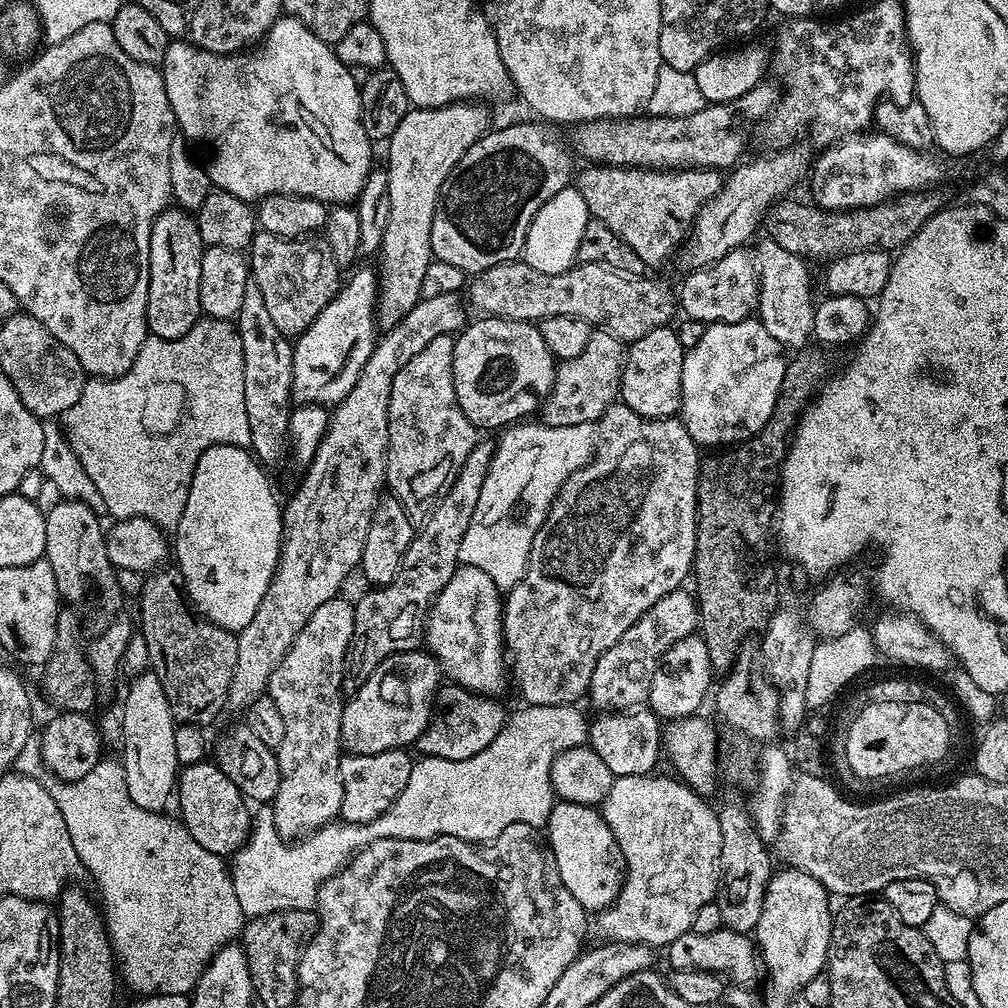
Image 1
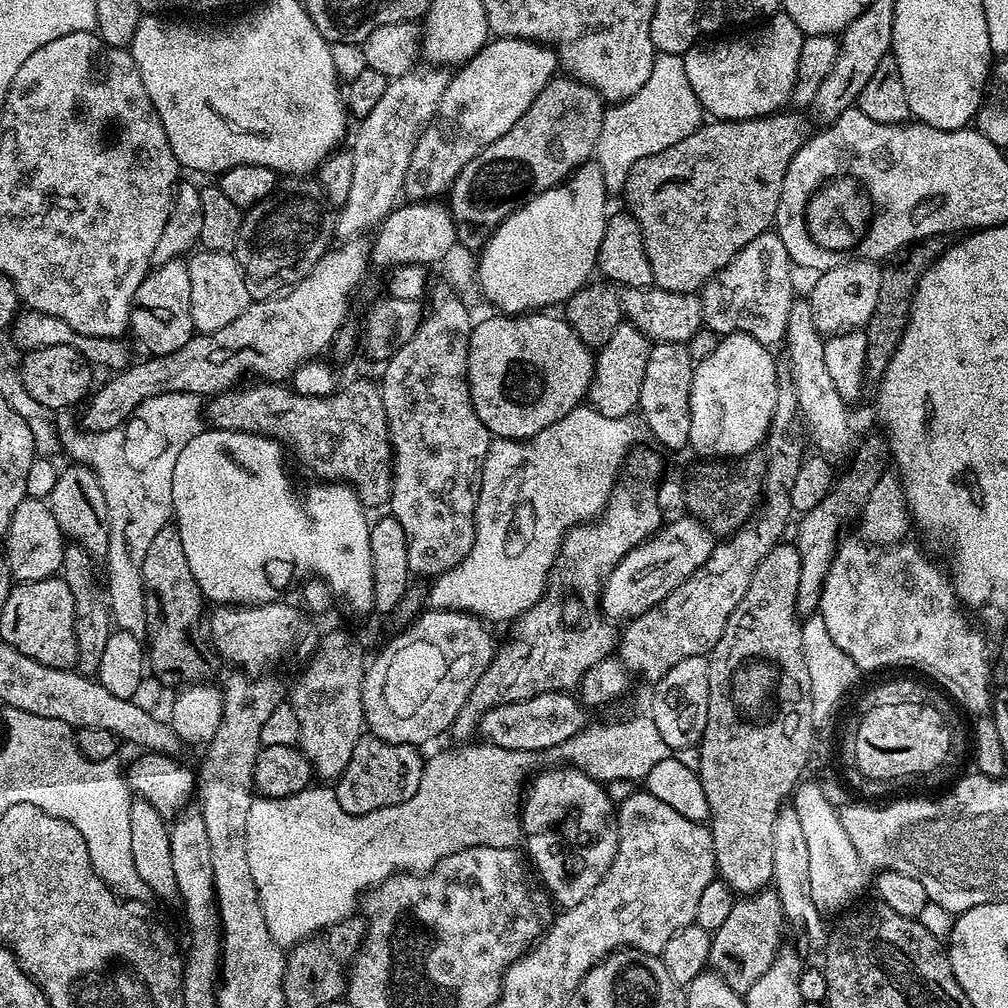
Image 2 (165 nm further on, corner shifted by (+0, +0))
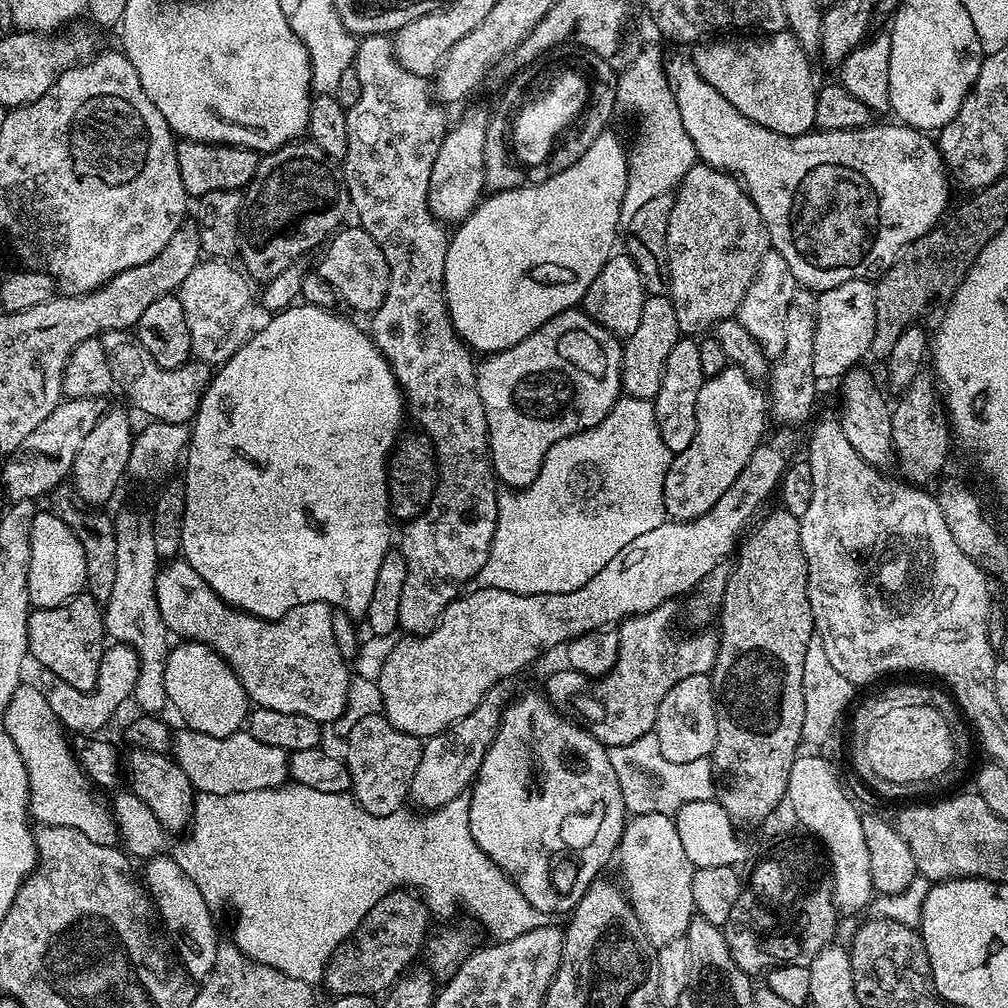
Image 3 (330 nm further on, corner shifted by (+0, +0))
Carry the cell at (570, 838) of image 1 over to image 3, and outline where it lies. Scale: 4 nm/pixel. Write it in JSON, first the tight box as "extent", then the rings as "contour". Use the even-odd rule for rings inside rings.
{"extent":[468,690,626,914],"contour":[[[536,690],[536,692],[524,692],[515,697],[509,703],[508,707],[504,709],[502,718],[500,719],[500,729],[494,734],[494,742],[490,742],[490,750],[486,750],[486,758],[482,758],[482,766],[478,770],[475,781],[470,789],[470,795],[468,796],[468,813],[470,814],[470,834],[474,836],[474,842],[478,842],[478,846],[490,859],[495,862],[501,870],[503,870],[505,876],[516,885],[516,888],[526,898],[526,902],[530,902],[530,906],[534,906],[539,912],[546,912],[549,914],[555,914],[555,912],[564,912],[563,914],[571,913],[572,909],[576,907],[576,904],[582,898],[582,894],[586,894],[588,887],[593,884],[595,880],[601,875],[600,872],[608,864],[608,859],[617,855],[620,839],[624,833],[624,826],[626,823],[626,809],[623,804],[622,790],[618,786],[618,774],[614,774],[614,766],[610,766],[610,758],[608,757],[608,749],[604,747],[602,742],[598,742],[598,738],[594,738],[589,734],[587,730],[583,728],[581,724],[576,723],[575,720],[562,715],[558,709],[548,701],[547,696],[544,695],[543,691]]]}

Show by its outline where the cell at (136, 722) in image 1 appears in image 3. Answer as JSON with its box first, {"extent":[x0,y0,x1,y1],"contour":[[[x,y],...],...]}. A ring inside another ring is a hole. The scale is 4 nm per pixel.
{"extent":[142,854,221,981],"contour":[[[157,854],[147,861],[142,868],[142,883],[152,897],[161,925],[179,959],[180,965],[188,971],[193,981],[205,980],[214,970],[214,958],[218,954],[221,941],[216,940],[216,920],[213,909],[208,907],[206,898],[198,891],[198,886],[186,878],[186,870],[178,866],[171,855]]]}

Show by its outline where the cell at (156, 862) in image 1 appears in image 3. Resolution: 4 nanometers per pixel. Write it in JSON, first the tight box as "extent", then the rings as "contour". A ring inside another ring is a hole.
{"extent":[2,682,118,846],"contour":[[[21,682],[14,690],[6,706],[6,714],[2,717],[2,726],[26,766],[31,819],[40,826],[73,828],[86,834],[90,842],[98,842],[102,846],[115,845],[118,833],[109,805],[103,804],[96,797],[97,789],[88,775],[80,769],[80,763],[76,761],[70,747],[69,737],[62,731],[61,724],[35,683]]]}

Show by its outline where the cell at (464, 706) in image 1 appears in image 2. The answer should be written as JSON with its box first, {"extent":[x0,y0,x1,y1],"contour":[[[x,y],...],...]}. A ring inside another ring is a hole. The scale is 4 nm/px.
{"extent":[478,692,590,754],"contour":[[[547,692],[538,694],[529,700],[515,700],[509,704],[494,706],[490,711],[485,712],[484,717],[480,720],[478,736],[483,743],[492,744],[495,748],[543,754],[544,751],[547,753],[549,750],[557,748],[559,744],[588,727],[590,717],[587,714],[589,715],[585,705],[572,692]]]}

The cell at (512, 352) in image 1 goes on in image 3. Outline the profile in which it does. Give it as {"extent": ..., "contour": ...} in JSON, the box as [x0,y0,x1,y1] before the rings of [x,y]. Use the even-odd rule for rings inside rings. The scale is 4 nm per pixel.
{"extent":[476,307,622,490],"contour":[[[574,307],[550,318],[550,322],[534,330],[534,334],[522,338],[522,342],[485,355],[481,359],[484,361],[476,364],[476,385],[482,398],[482,410],[486,410],[488,455],[493,473],[505,489],[519,490],[532,484],[554,442],[590,430],[610,414],[622,396],[621,351],[621,341],[613,332],[591,320],[579,307]]]}

